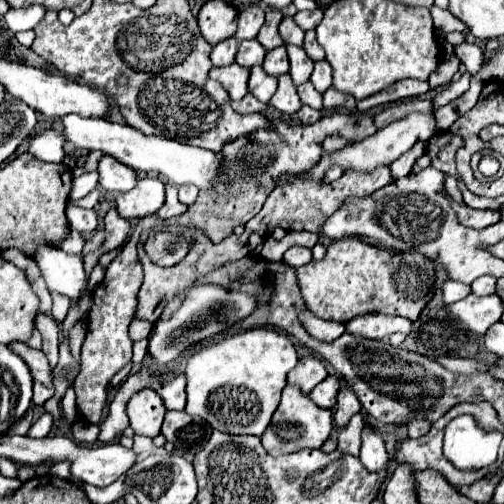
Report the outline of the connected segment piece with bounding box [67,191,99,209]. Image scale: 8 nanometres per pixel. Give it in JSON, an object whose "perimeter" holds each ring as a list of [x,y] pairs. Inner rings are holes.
{"perimeter":[[[93,191],[91,195],[87,195],[87,197],[79,199],[79,201],[69,199],[67,208],[75,204],[77,207],[83,207],[83,209],[91,209],[91,207],[95,207],[95,205],[97,205],[97,201],[99,201],[99,191]]]}

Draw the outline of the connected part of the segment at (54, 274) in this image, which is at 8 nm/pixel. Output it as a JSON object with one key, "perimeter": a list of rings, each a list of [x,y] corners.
{"perimeter":[[[41,245],[33,253],[47,287],[67,295],[71,301],[79,301],[87,291],[87,275],[83,269],[83,255],[69,255],[61,249]]]}

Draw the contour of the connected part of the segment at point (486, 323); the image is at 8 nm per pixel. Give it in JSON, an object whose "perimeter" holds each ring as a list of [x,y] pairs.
{"perimeter":[[[469,295],[449,305],[449,311],[459,321],[463,321],[469,327],[469,331],[473,331],[475,335],[485,335],[485,331],[501,319],[503,301],[499,295],[485,295],[485,297]]]}

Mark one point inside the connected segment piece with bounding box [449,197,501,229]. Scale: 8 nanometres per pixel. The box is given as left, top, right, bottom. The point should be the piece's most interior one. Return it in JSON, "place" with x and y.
{"place":[469,217]}

